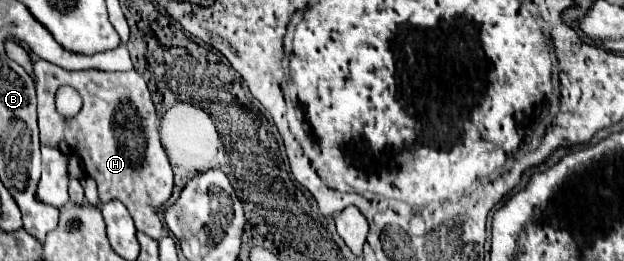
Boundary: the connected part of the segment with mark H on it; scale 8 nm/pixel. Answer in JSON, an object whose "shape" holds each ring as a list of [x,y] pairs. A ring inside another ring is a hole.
{"shape":[[[42,59],[33,63],[33,70],[38,92],[40,140],[54,144],[66,140],[72,152],[84,160],[86,174],[96,180],[100,202],[118,198],[126,204],[136,228],[158,240],[164,230],[158,212],[172,194],[172,168],[160,144],[156,108],[146,80],[136,70],[70,72]],[[60,86],[72,86],[84,100],[80,114],[72,120],[60,118],[54,108],[54,96]]]}

